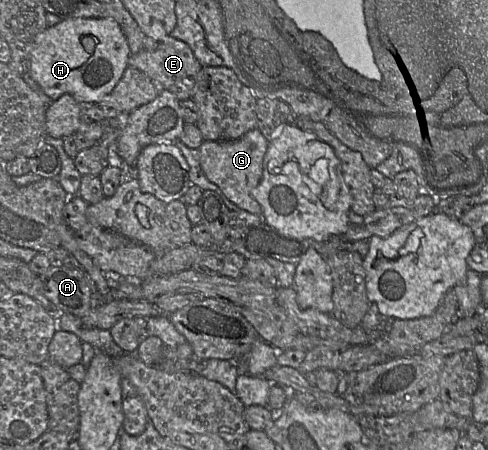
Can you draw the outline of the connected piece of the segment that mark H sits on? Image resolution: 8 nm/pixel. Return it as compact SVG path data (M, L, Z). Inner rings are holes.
M63 19L37 36L28 53L28 75L53 101L69 94L78 103L88 105L112 93L129 66L130 56L124 32L114 19Z

